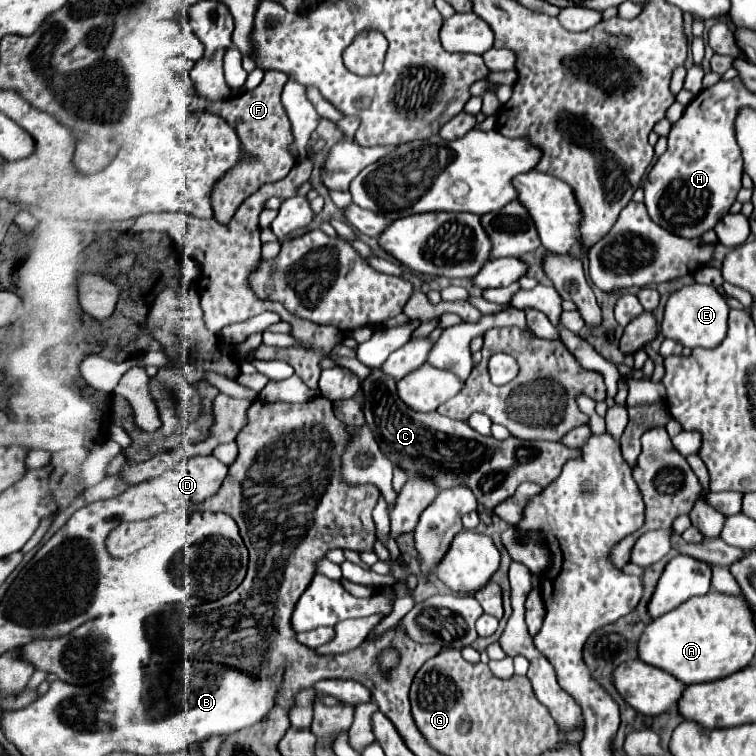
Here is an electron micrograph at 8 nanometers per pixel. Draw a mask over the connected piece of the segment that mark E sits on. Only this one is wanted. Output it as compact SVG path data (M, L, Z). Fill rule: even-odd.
M689 284L669 296L665 306L665 316L661 322L661 334L665 338L679 340L687 348L697 348L697 346L715 348L721 344L721 340L727 334L727 316L729 316L729 306L713 286Z

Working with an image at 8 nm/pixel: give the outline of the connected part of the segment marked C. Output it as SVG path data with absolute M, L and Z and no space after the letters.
M371 368L371 374L361 382L363 414L383 454L393 466L399 466L405 472L431 478L441 490L455 486L471 488L485 510L493 510L497 504L511 498L521 482L535 482L541 488L549 486L561 474L563 464L579 454L579 450L559 442L527 442L513 436L499 442L493 436L483 436L469 424L441 416L439 412L419 414L397 396L395 384L395 378L387 378L381 368Z

